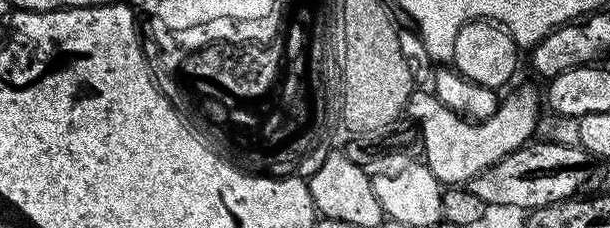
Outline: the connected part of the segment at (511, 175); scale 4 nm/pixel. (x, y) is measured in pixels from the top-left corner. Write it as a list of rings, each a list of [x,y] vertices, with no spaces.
[[[532,141],[473,177],[469,189],[487,205],[517,205],[524,209],[544,207],[550,203],[560,203],[563,199],[576,198],[582,192],[579,190],[591,175],[591,167],[587,162],[589,156],[580,146]]]

